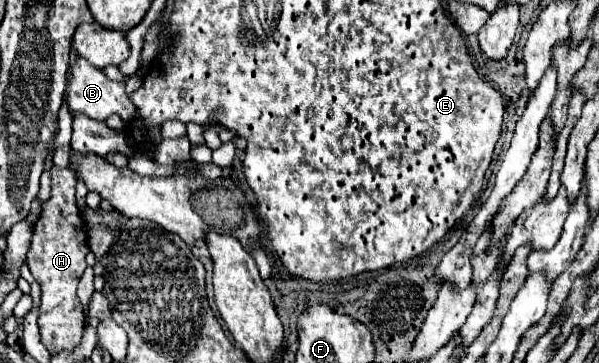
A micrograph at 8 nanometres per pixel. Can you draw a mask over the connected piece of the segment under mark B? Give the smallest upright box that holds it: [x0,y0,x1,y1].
[67,57,133,122]

